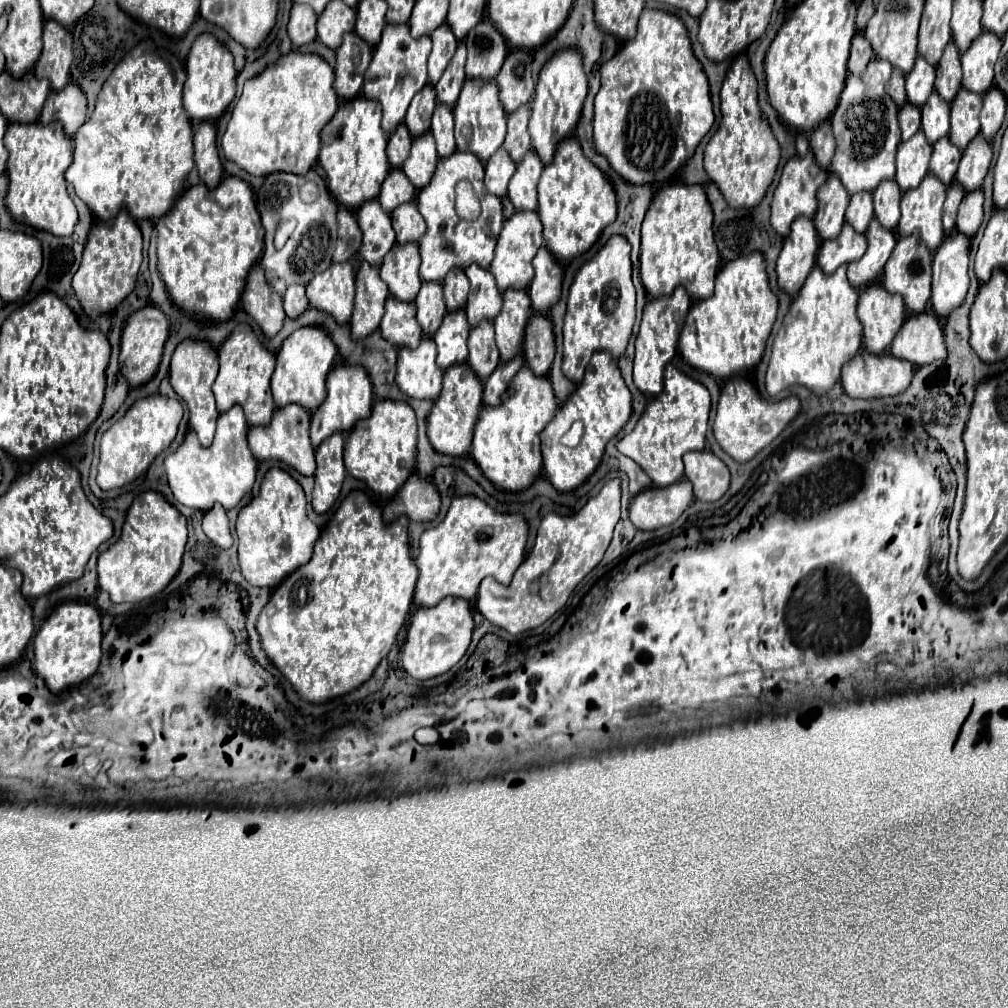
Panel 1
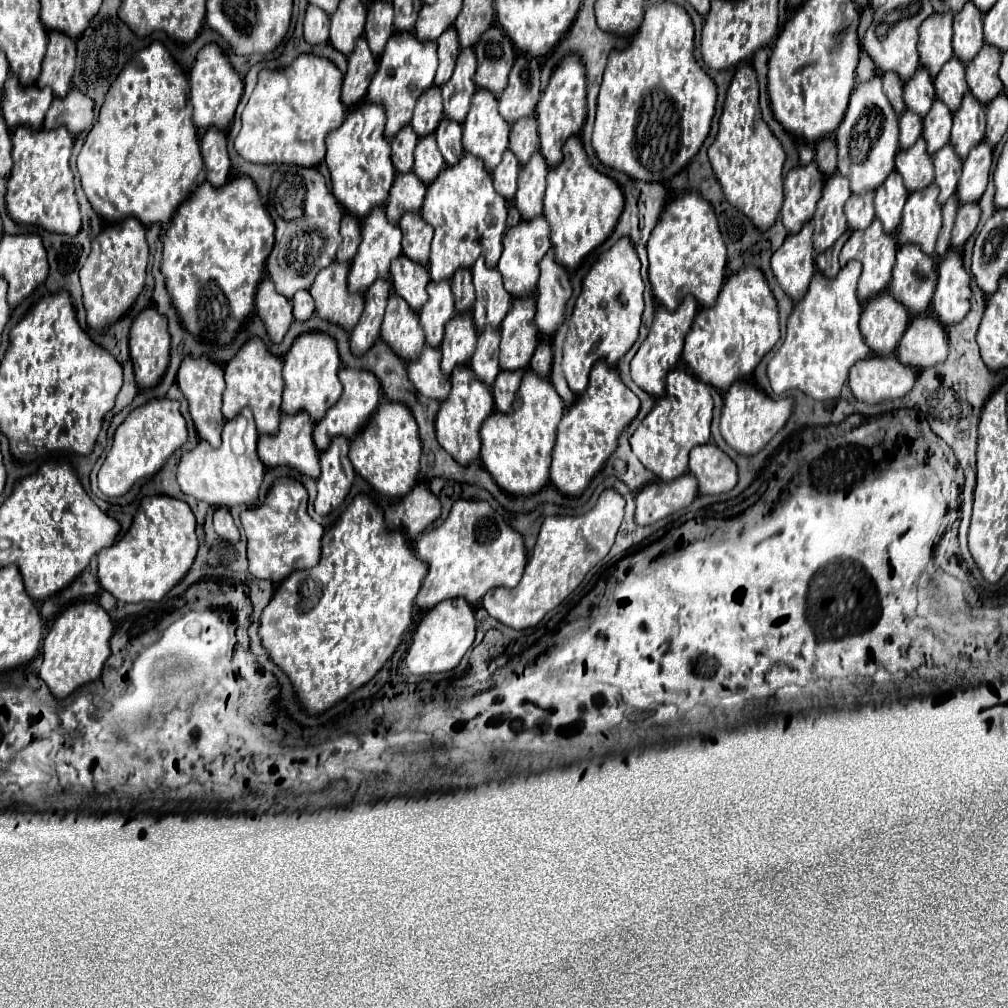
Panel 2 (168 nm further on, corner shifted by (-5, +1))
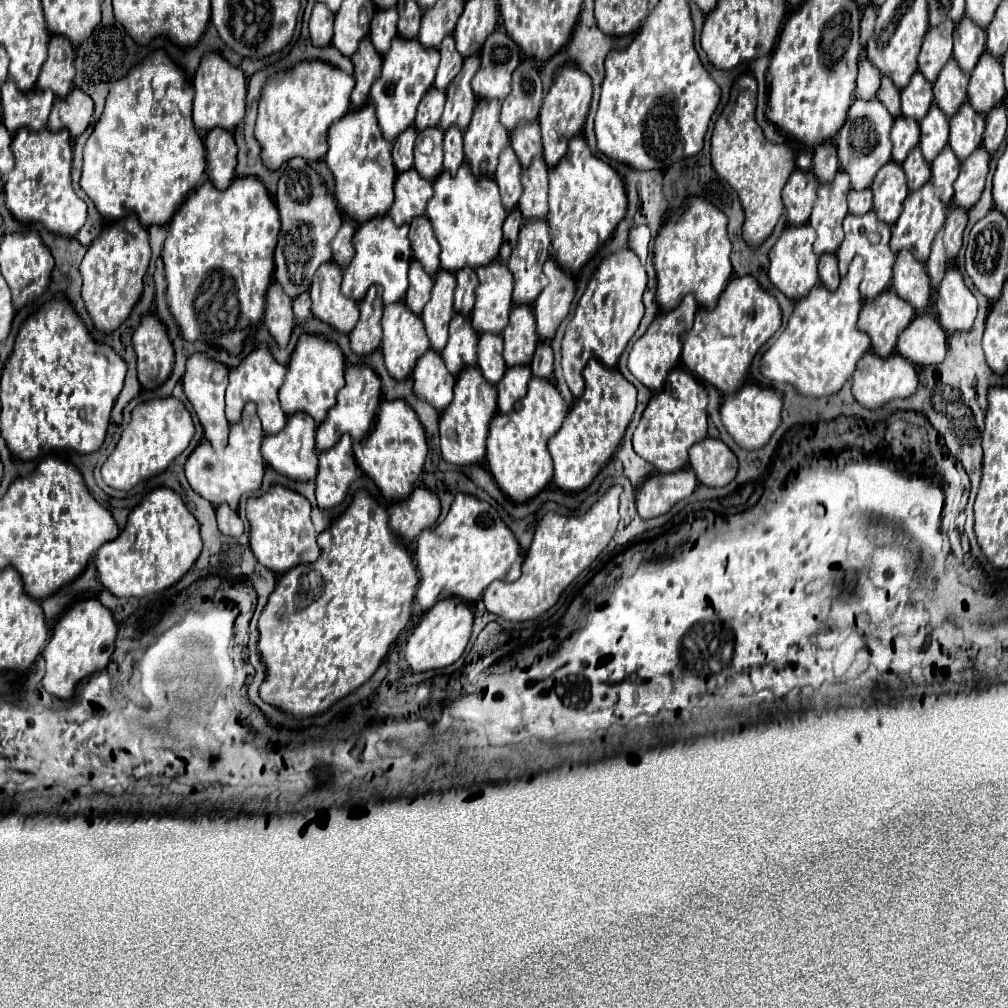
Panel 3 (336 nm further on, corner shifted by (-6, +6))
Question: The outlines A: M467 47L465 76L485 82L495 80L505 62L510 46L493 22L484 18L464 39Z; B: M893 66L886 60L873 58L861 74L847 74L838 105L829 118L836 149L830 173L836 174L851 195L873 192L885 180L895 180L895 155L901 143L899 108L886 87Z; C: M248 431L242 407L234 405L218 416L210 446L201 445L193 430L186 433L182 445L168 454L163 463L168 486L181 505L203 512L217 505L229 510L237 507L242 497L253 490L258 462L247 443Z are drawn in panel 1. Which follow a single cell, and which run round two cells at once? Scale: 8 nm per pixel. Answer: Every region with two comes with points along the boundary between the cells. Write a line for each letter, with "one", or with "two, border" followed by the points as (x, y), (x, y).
A: one
B: one
C: one

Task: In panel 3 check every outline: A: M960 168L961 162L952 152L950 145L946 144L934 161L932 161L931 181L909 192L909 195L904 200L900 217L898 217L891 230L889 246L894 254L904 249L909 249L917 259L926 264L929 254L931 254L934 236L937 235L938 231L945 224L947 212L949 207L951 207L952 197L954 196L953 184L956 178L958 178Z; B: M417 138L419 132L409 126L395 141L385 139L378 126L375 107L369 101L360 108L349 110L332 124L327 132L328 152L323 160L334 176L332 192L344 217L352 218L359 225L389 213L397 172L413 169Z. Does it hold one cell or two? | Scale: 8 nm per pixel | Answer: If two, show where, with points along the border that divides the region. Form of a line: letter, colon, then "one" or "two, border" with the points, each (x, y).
A: two, border (931, 181), (939, 198), (948, 208)
B: two, border (393, 142), (390, 154), (393, 166), (397, 171)

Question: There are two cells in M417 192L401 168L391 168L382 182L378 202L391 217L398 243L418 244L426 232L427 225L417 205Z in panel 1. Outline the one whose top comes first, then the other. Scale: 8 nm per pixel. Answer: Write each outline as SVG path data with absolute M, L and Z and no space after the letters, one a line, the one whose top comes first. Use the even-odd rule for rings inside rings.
M391 168L383 180L379 191L378 202L386 213L393 212L396 207L417 198L417 189L410 183L401 168Z
M417 200L402 203L389 215L396 234L396 241L401 244L408 242L418 244L426 232L427 225L418 209Z

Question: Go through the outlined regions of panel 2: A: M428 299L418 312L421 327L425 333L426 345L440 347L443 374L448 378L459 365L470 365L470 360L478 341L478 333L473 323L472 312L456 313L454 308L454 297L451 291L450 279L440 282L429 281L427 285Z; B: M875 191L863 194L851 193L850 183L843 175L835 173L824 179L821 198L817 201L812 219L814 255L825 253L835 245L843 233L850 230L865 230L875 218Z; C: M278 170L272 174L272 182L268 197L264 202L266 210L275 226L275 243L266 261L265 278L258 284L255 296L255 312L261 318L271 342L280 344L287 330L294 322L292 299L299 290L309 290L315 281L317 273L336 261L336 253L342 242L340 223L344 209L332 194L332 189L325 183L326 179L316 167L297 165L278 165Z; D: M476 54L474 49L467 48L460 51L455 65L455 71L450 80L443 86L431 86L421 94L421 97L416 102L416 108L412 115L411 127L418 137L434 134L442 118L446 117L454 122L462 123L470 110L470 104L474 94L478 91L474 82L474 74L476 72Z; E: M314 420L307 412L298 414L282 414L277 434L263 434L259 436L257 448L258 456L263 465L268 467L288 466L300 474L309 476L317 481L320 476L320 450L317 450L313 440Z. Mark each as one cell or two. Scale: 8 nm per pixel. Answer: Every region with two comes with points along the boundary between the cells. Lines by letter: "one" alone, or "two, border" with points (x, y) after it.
A: two, border (456, 313), (444, 325), (440, 346)
B: two, border (852, 193), (843, 206), (844, 216), (849, 229)
C: two, border (266, 276), (271, 280), (275, 288), (291, 301)
D: two, border (440, 87), (442, 102), (444, 116)
E: one

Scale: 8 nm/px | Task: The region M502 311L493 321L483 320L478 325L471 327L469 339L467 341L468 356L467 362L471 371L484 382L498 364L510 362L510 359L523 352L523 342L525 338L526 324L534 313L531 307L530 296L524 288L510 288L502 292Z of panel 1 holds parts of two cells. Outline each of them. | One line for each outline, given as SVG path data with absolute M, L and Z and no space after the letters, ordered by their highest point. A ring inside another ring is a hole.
M524 288L506 289L502 299L502 311L493 319L493 326L501 362L506 363L523 352L526 324L534 312Z
M483 320L471 327L467 347L467 362L471 371L474 371L482 382L486 381L501 363L493 321Z

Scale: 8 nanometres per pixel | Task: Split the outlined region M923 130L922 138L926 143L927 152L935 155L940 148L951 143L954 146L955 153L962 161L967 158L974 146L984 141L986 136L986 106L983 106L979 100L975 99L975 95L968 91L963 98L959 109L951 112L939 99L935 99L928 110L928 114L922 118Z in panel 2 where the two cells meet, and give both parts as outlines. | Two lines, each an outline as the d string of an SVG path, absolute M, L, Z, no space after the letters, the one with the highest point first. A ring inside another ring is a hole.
M968 91L959 109L952 112L950 143L962 161L986 136L986 106Z
M935 99L928 114L922 118L922 124L922 138L930 155L950 143L952 112L941 100Z

